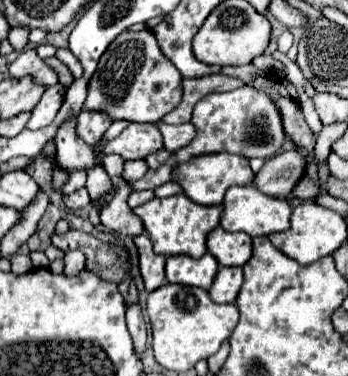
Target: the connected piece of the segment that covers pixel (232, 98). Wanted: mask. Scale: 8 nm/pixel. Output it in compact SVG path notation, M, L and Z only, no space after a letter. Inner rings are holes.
M242 86L238 90L232 92L222 92L222 94L208 94L204 96L192 112L192 120L190 120L198 130L196 130L196 138L172 152L172 156L156 170L148 170L148 174L144 174L144 178L132 182L134 190L148 190L148 188L158 188L160 184L172 180L172 172L176 166L188 162L190 158L202 156L202 154L216 154L216 152L228 152L228 154L238 154L244 158L272 158L274 154L280 152L286 134L284 134L284 126L280 122L280 110L276 110L276 104L272 102L270 94L264 90L256 90L252 86ZM262 116L264 124L254 130L254 118Z

